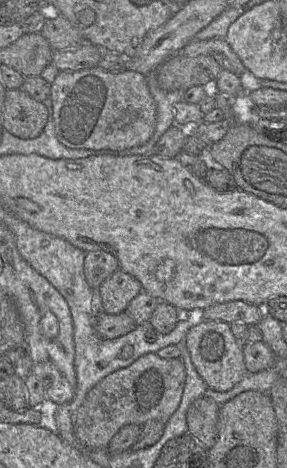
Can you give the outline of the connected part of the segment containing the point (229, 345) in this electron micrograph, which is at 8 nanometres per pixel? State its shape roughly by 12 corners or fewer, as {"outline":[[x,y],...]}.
{"outline":[[199,320],[184,338],[208,388],[232,389],[247,373],[229,323]]}

